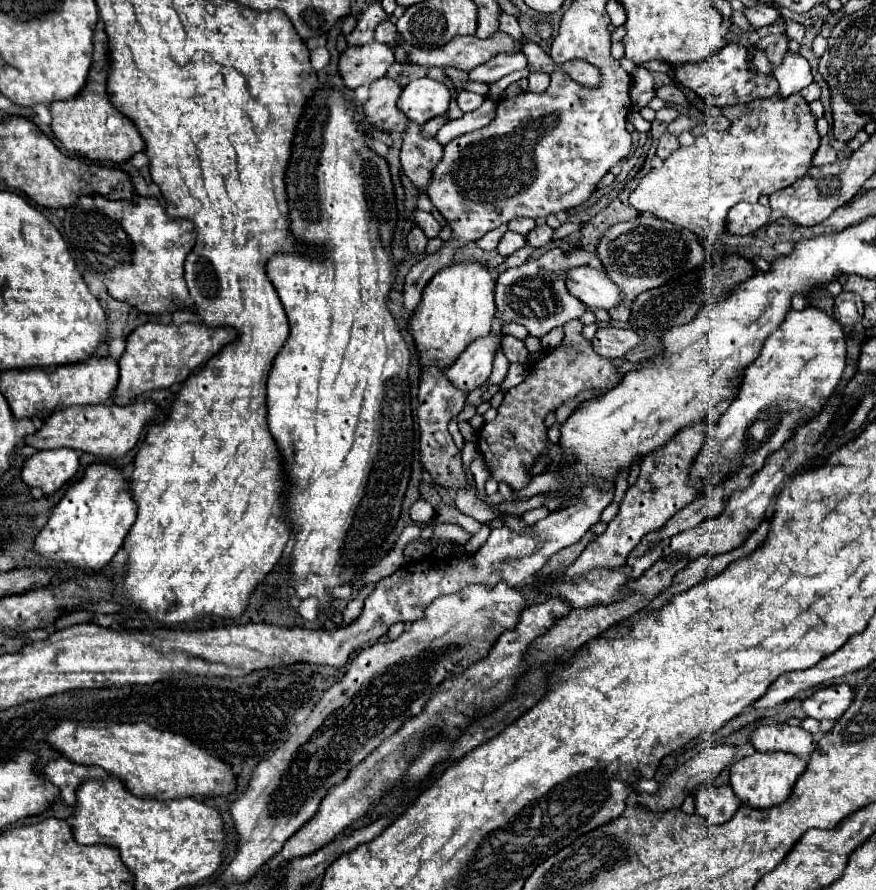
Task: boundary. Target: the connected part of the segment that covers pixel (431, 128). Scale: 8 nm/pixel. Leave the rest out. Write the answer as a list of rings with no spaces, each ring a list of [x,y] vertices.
[[[434,117],[434,119],[430,119],[426,125],[422,125],[422,135],[424,137],[434,137],[436,133],[438,133],[438,129],[444,125],[444,117]]]

